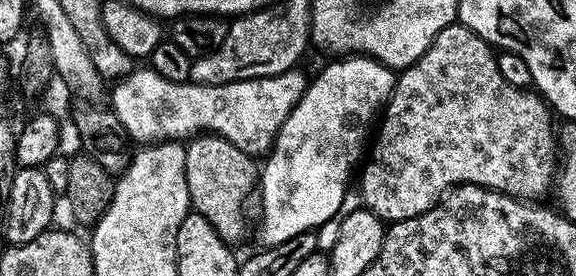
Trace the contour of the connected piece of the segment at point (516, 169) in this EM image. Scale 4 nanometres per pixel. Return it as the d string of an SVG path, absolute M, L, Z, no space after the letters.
M454 22L446 29L442 29L442 33L438 33L438 37L434 37L430 49L426 49L426 53L422 53L422 57L418 57L418 61L414 61L409 67L403 68L396 76L392 96L382 108L382 118L379 120L374 142L367 152L366 162L363 164L363 167L365 166L364 172L362 172L363 167L359 172L359 175L361 175L358 190L363 206L389 224L400 223L400 225L404 225L407 224L408 220L437 206L449 189L461 183L477 183L479 187L490 187L494 191L502 191L506 195L515 195L516 198L525 201L539 200L541 198L539 195L544 195L547 191L549 194L554 183L554 176L558 171L558 139L554 134L552 119L554 120L553 112L547 102L535 90L515 87L510 81L506 81L505 77L502 77L502 73L499 72L496 64L496 55L493 48L485 39L478 37L463 23Z

